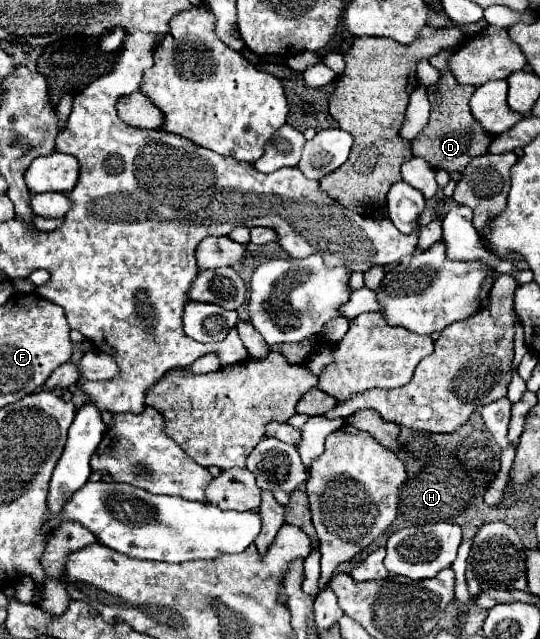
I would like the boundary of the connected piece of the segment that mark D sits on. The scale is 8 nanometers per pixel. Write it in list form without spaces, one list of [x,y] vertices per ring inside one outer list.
[[[442,62],[438,70],[440,70],[440,80],[428,86],[428,98],[432,104],[430,122],[412,140],[412,154],[428,160],[434,170],[442,168],[446,172],[462,172],[472,158],[488,152],[488,144],[492,142],[492,136],[478,124],[478,120],[470,112],[468,102],[476,88],[458,84],[446,62]]]

